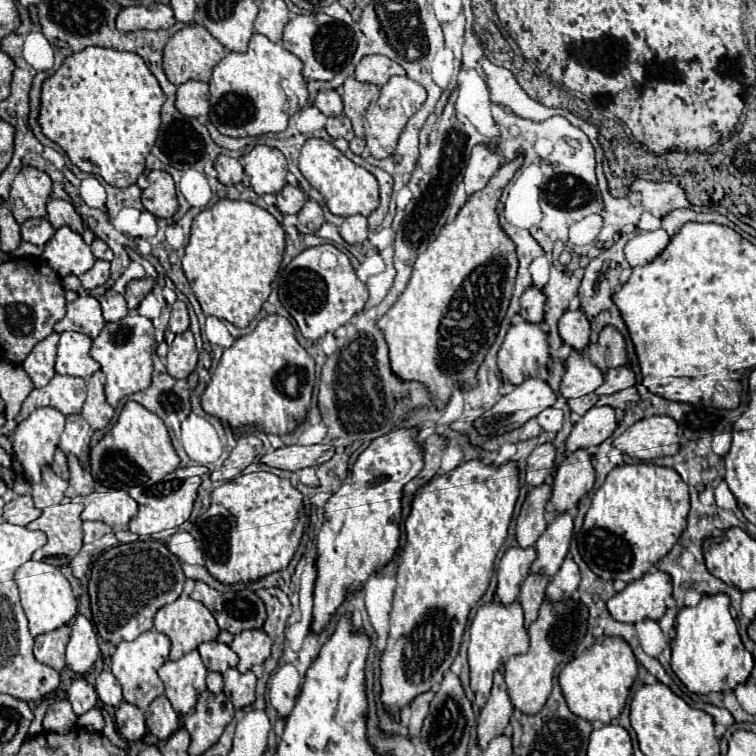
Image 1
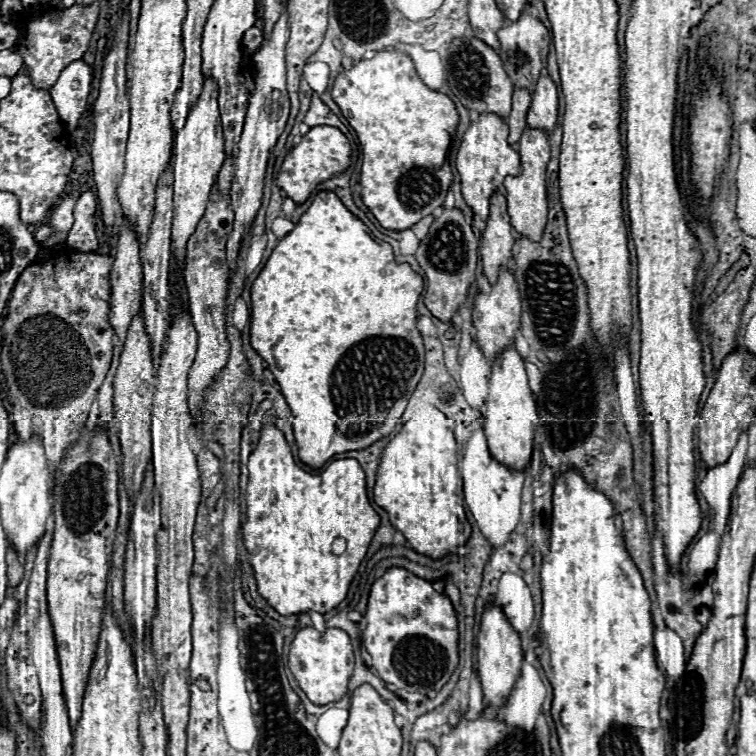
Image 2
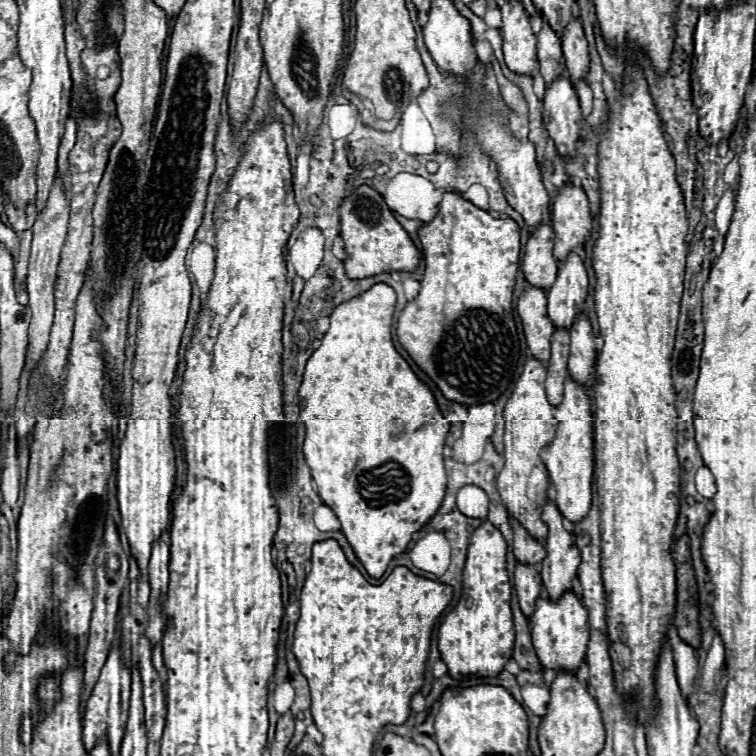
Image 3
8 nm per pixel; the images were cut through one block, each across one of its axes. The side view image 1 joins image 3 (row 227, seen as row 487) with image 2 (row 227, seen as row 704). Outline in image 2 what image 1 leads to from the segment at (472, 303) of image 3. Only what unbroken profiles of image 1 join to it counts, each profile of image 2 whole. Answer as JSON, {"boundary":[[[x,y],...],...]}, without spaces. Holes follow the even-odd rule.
{"boundary":[[[380,50],[372,58],[362,58],[348,70],[340,70],[332,86],[332,98],[358,134],[362,146],[362,202],[376,216],[376,220],[388,230],[404,230],[420,218],[434,214],[444,204],[446,192],[452,184],[452,170],[446,164],[446,152],[458,126],[454,102],[446,94],[428,88],[418,78],[412,58],[398,50]]]}

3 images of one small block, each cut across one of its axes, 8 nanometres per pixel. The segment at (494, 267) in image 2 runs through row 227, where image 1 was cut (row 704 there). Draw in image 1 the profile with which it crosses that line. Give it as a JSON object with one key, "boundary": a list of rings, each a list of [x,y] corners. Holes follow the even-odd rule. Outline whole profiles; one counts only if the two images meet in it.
{"boundary":[[[496,672],[492,694],[478,718],[478,744],[482,750],[488,746],[488,742],[492,738],[504,734],[504,728],[510,722],[512,712],[514,712],[514,708],[510,704],[508,692],[506,692],[504,676],[502,676],[502,672]]]}

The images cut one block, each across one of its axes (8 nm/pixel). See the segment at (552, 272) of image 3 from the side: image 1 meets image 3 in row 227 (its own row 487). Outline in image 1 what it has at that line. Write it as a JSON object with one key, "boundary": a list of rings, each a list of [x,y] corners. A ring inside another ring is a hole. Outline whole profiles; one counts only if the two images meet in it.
{"boundary":[[[542,484],[538,488],[532,488],[522,504],[516,538],[520,548],[530,548],[536,544],[536,540],[546,530],[546,512],[544,506],[550,500],[550,486]]]}

